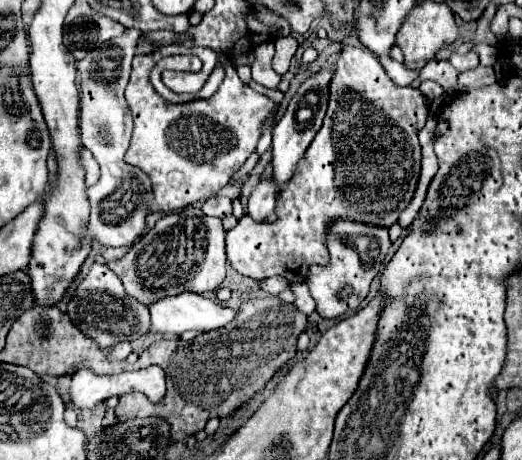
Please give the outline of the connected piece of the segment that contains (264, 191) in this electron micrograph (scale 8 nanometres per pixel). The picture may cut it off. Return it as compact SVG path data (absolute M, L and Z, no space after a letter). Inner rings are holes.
M271 179L269 181L261 181L247 203L247 215L255 221L255 223L263 223L267 219L269 213L275 211L275 189L271 189Z

